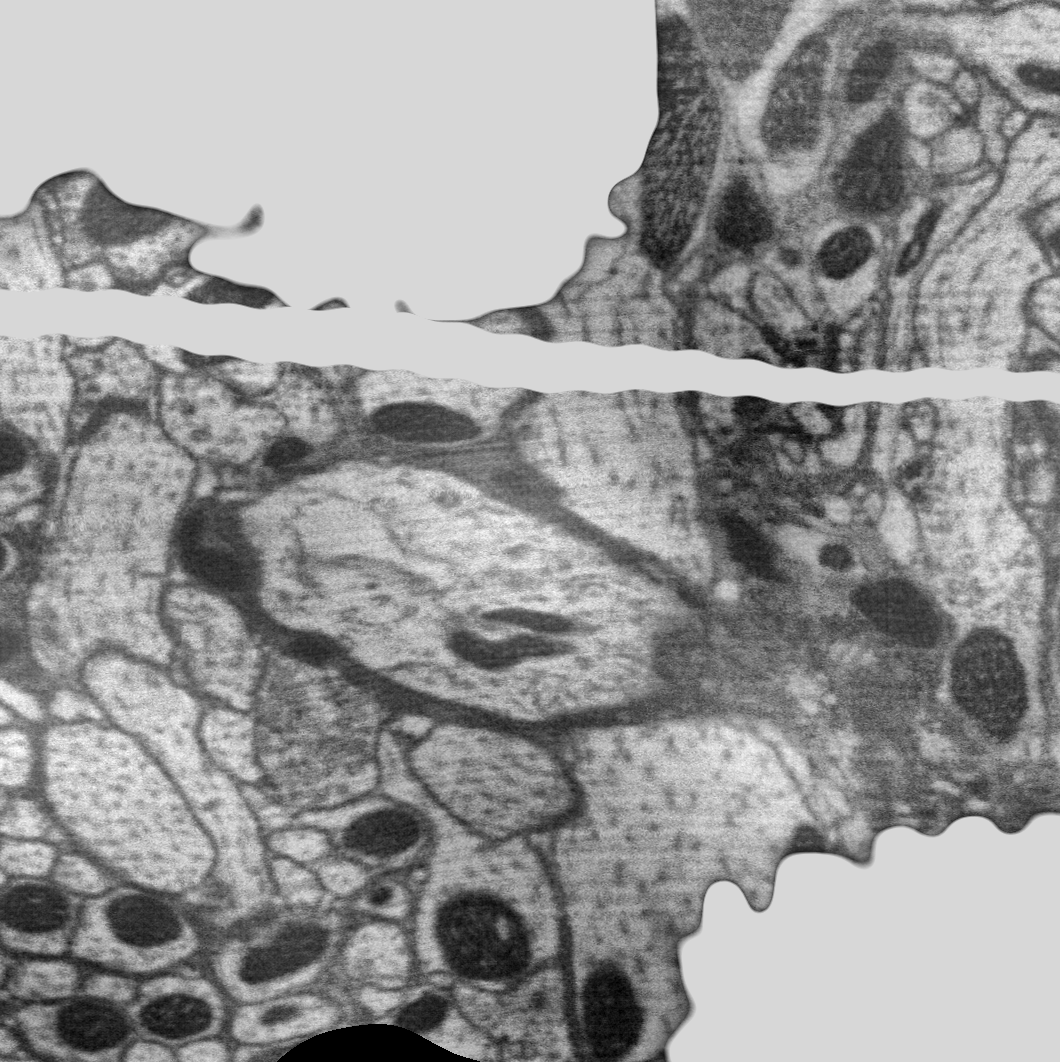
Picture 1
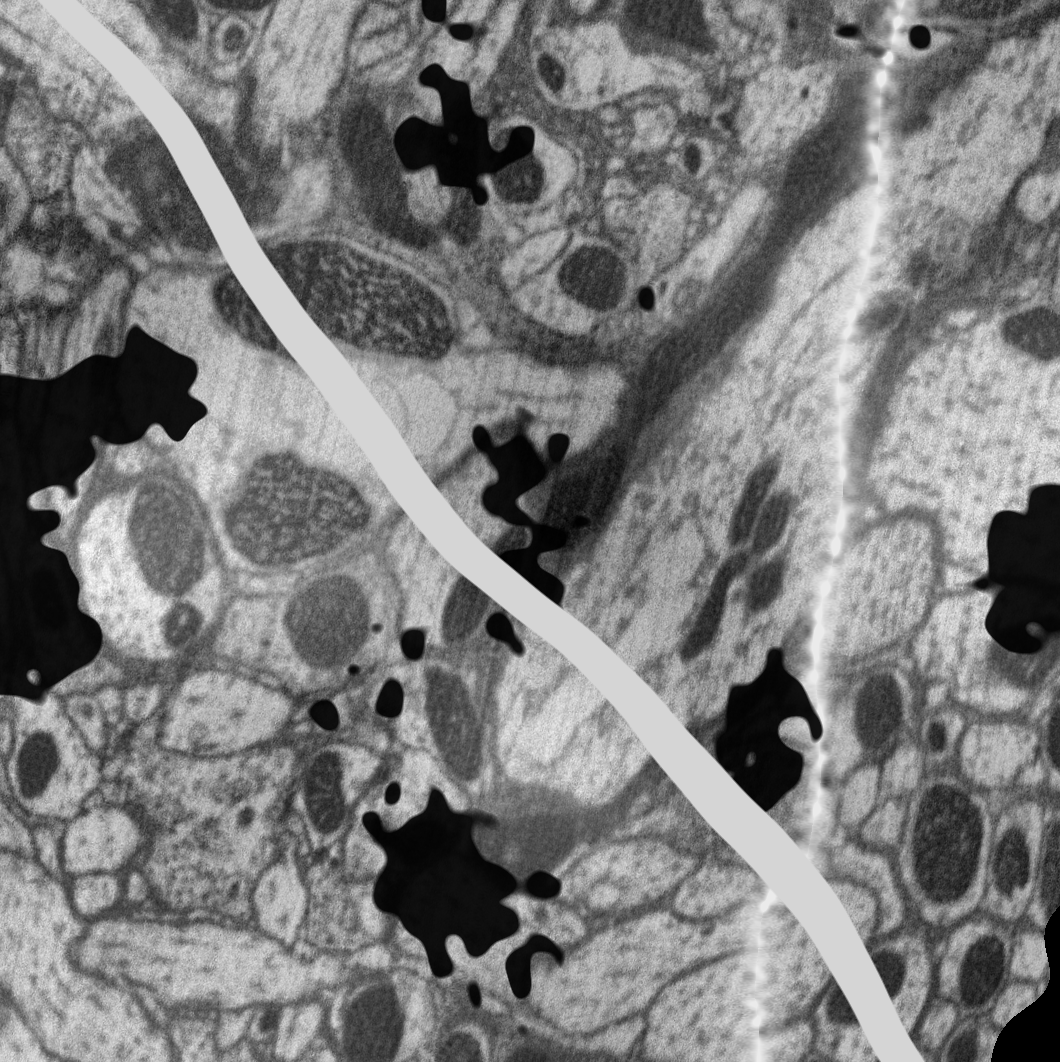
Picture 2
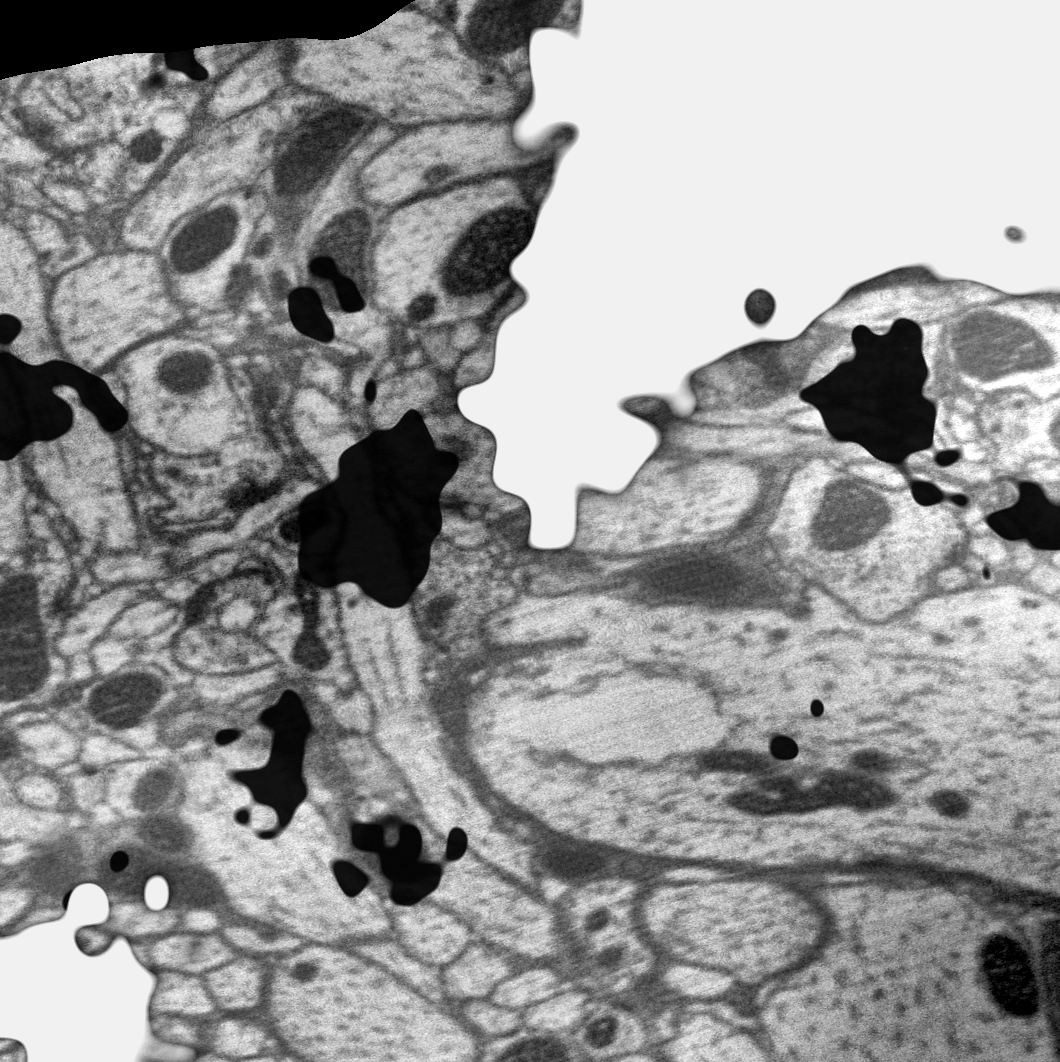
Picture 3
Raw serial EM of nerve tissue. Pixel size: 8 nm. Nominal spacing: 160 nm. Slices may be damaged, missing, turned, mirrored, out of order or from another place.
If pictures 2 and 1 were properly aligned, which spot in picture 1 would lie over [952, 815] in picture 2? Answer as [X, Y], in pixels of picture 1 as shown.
[316, 933]

